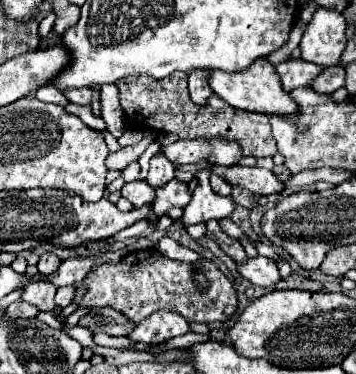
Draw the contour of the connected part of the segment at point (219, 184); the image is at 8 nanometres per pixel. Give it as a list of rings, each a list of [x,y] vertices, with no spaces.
[[[214,173],[210,174],[210,185],[216,194],[229,196],[232,193],[232,186]]]

